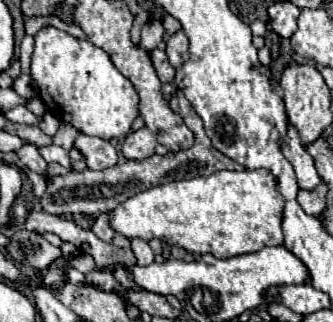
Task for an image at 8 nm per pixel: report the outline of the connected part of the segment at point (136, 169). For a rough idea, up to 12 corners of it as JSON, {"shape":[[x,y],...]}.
{"shape":[[182,92],[190,150],[48,180],[48,214],[100,216],[158,184],[246,170],[222,156]]}

